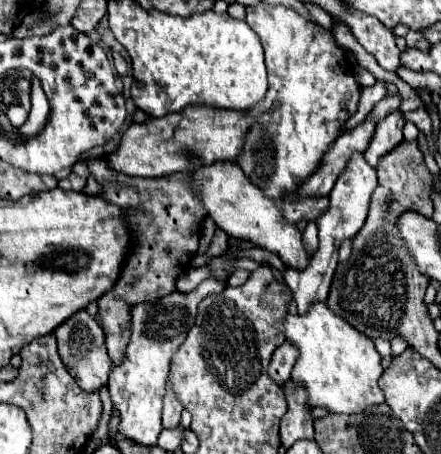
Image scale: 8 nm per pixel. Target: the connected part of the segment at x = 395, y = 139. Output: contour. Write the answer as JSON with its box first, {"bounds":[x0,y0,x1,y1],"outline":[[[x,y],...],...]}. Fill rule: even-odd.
{"bounds":[366,109,404,167],"outline":[[[400,109],[390,111],[384,119],[378,121],[376,125],[376,135],[372,137],[368,149],[366,149],[366,161],[376,167],[378,159],[392,151],[404,137],[402,137],[402,127],[404,127],[404,117]]]}

